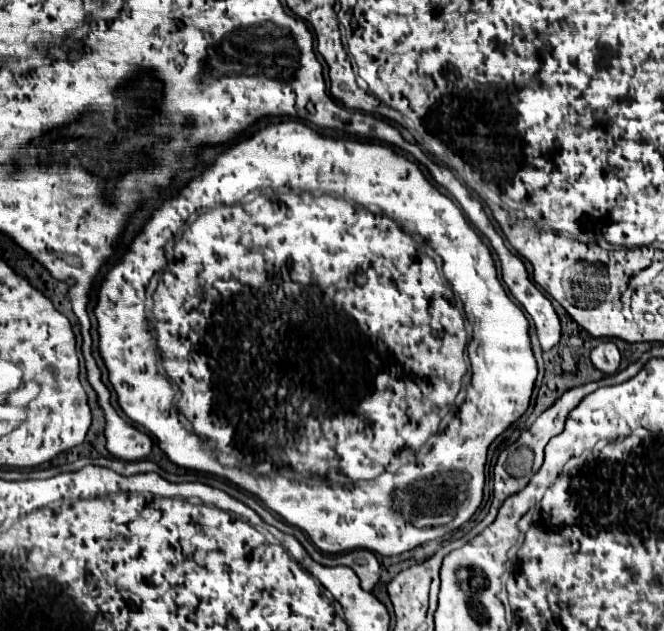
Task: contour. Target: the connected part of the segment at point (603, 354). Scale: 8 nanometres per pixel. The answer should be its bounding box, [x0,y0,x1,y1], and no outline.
[590,341,620,375]

